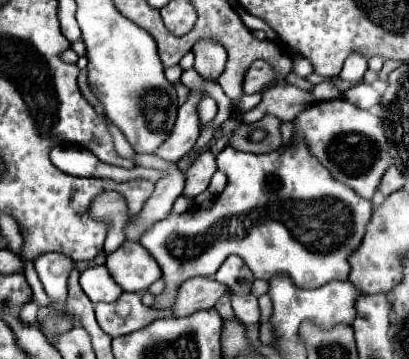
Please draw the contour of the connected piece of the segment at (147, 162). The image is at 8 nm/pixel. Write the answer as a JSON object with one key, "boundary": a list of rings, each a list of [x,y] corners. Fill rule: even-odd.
{"boundary":[[[136,155],[136,163],[142,167],[152,167],[164,171],[164,177],[156,183],[152,197],[144,203],[142,211],[124,227],[128,241],[138,241],[144,231],[148,231],[156,221],[168,217],[174,201],[184,191],[186,173],[174,161],[164,161],[156,155]]]}

